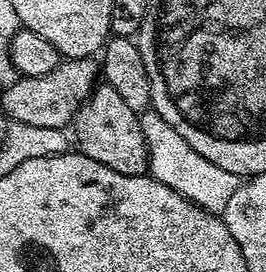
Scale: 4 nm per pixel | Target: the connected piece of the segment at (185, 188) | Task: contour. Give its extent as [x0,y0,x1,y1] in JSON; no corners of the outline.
[140,109,240,216]

